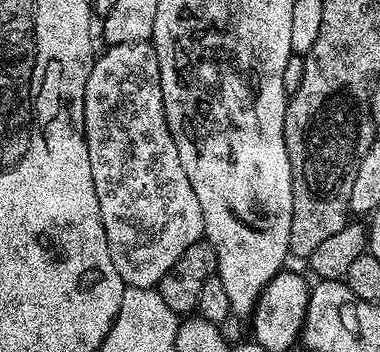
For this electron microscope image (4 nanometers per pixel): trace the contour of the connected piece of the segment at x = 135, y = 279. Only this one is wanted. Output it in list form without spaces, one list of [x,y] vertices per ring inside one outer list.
[[[150,42],[122,43],[116,47],[108,46],[107,52],[96,58],[93,69],[89,73],[89,81],[85,85],[85,141],[89,149],[89,165],[93,169],[93,189],[97,189],[97,201],[101,205],[101,221],[105,225],[105,237],[109,245],[109,253],[113,257],[113,269],[128,287],[154,287],[173,269],[173,265],[189,249],[189,245],[200,242],[203,234],[203,214],[201,201],[197,201],[197,193],[193,193],[193,185],[189,185],[189,177],[185,177],[185,169],[181,169],[181,157],[177,157],[177,145],[173,145],[173,137],[169,133],[169,125],[165,117],[165,105],[161,93],[161,73],[157,65],[157,53]]]

